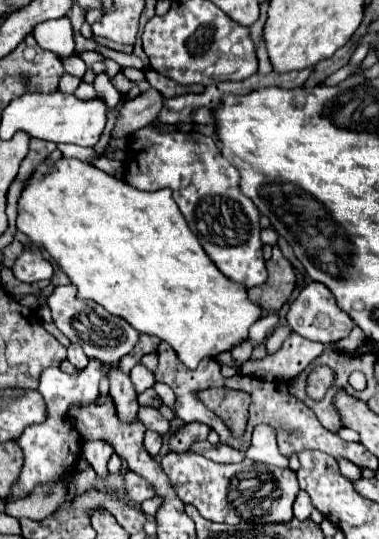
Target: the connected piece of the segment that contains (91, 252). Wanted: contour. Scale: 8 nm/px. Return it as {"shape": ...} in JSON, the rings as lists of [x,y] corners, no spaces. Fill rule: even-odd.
{"shape":[[[60,158],[54,166],[46,166],[42,162],[36,168],[36,172],[32,174],[30,184],[22,190],[22,196],[20,196],[20,202],[18,202],[18,222],[16,222],[16,226],[18,226],[20,232],[24,232],[32,242],[36,242],[40,248],[44,248],[58,262],[58,266],[68,274],[72,284],[78,286],[80,298],[94,300],[96,304],[104,306],[110,314],[124,318],[134,330],[142,332],[142,334],[148,334],[148,336],[156,336],[156,338],[168,342],[176,350],[176,354],[184,362],[184,366],[188,366],[190,370],[194,370],[200,360],[214,358],[222,352],[232,350],[234,346],[242,344],[244,340],[248,340],[248,328],[256,320],[260,320],[260,316],[262,316],[262,308],[258,304],[250,302],[246,286],[240,284],[240,282],[228,280],[214,266],[214,262],[208,258],[208,254],[204,252],[200,242],[190,232],[184,216],[180,214],[180,208],[176,206],[176,202],[172,198],[172,190],[168,190],[168,188],[162,188],[158,192],[142,192],[142,190],[136,190],[134,186],[128,186],[124,180],[116,180],[114,176],[98,170],[96,166],[90,166],[90,164],[86,164],[82,160],[74,160],[74,158]]]}

